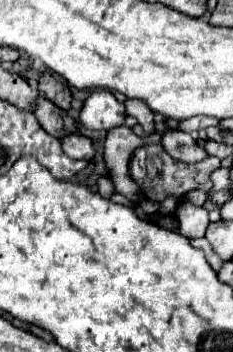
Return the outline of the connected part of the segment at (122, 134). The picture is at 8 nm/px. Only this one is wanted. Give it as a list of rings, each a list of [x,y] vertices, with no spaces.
[[[122,125],[112,131],[108,131],[106,145],[104,145],[104,161],[108,169],[108,177],[112,179],[116,191],[128,199],[140,193],[140,187],[128,177],[128,161],[136,147],[140,147],[144,141],[132,133],[130,127]]]

